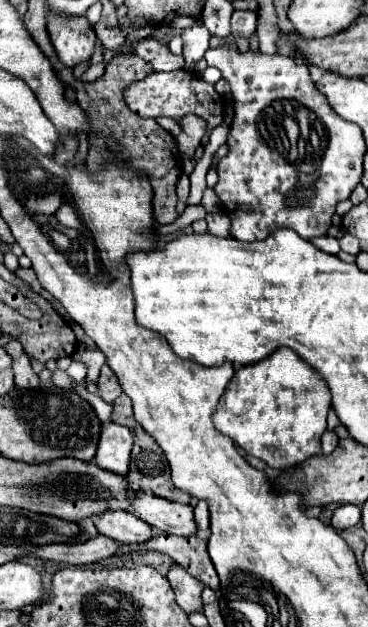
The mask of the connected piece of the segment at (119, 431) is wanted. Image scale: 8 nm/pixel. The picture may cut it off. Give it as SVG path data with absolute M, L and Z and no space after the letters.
M111 421L101 423L101 435L99 435L99 447L95 453L95 463L113 473L127 475L131 447L133 447L133 437L127 427L115 425Z

